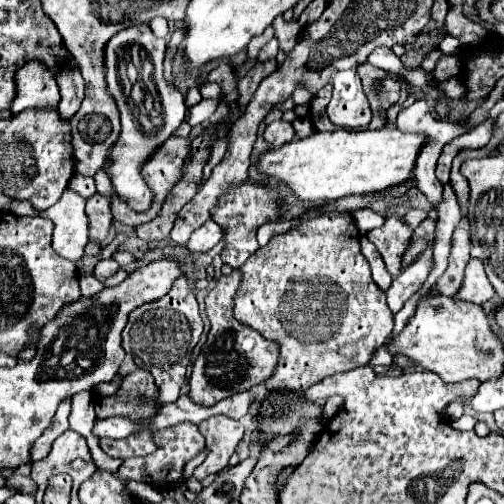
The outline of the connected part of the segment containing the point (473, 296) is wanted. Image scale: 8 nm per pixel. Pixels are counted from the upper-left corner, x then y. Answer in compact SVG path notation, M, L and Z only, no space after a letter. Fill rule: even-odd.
M470 259L470 263L466 265L464 287L454 297L462 297L464 301L474 305L484 305L496 297L494 287L484 273L484 265L478 259Z

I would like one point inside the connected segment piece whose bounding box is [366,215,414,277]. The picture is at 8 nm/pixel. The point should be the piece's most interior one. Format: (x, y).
(392, 239)

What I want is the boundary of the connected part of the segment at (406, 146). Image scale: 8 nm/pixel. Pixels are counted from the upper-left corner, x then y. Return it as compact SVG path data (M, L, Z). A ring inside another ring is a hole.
M388 123L382 129L364 129L364 131L346 131L346 129L334 129L334 131L314 131L312 135L304 139L290 141L278 149L272 149L264 155L260 155L258 171L266 173L270 177L276 177L278 181L284 181L300 199L342 199L348 195L366 195L384 191L396 185L406 183L414 177L414 165L416 157L420 155L420 149L430 139L422 133L404 133L394 123Z

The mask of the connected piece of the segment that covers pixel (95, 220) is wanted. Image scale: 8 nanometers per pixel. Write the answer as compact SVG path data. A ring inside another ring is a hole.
M94 195L92 199L88 199L86 203L86 215L89 222L89 238L96 241L104 241L110 223L112 223L112 213L110 213L110 201L102 195Z

